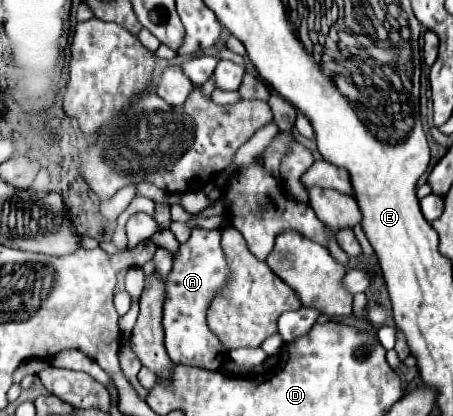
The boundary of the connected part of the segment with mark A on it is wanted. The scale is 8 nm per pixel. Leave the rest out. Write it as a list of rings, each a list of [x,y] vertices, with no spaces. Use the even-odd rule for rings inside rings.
[[[195,229],[187,243],[179,247],[179,257],[173,259],[173,271],[167,281],[167,301],[163,305],[163,329],[165,329],[165,347],[173,363],[203,367],[203,369],[221,369],[227,361],[225,347],[209,331],[205,313],[215,297],[217,289],[225,283],[227,263],[219,245],[221,231]]]

